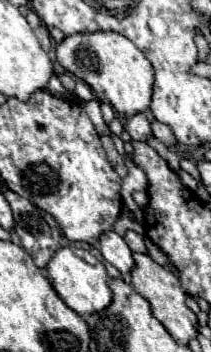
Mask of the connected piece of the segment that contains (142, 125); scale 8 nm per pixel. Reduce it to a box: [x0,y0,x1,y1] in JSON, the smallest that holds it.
[125,112,151,142]

